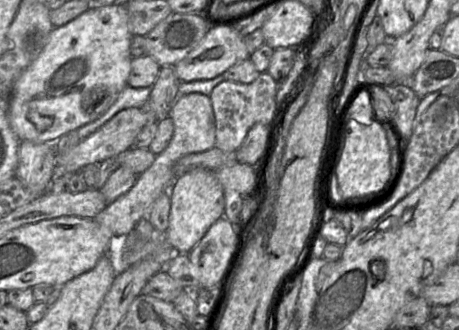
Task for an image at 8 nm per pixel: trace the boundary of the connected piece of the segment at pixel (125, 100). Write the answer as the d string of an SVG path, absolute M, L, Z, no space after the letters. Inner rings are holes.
M127 85L100 117L77 129L80 139L85 139L94 133L121 110L142 107L147 102L150 92L151 87L134 88Z

